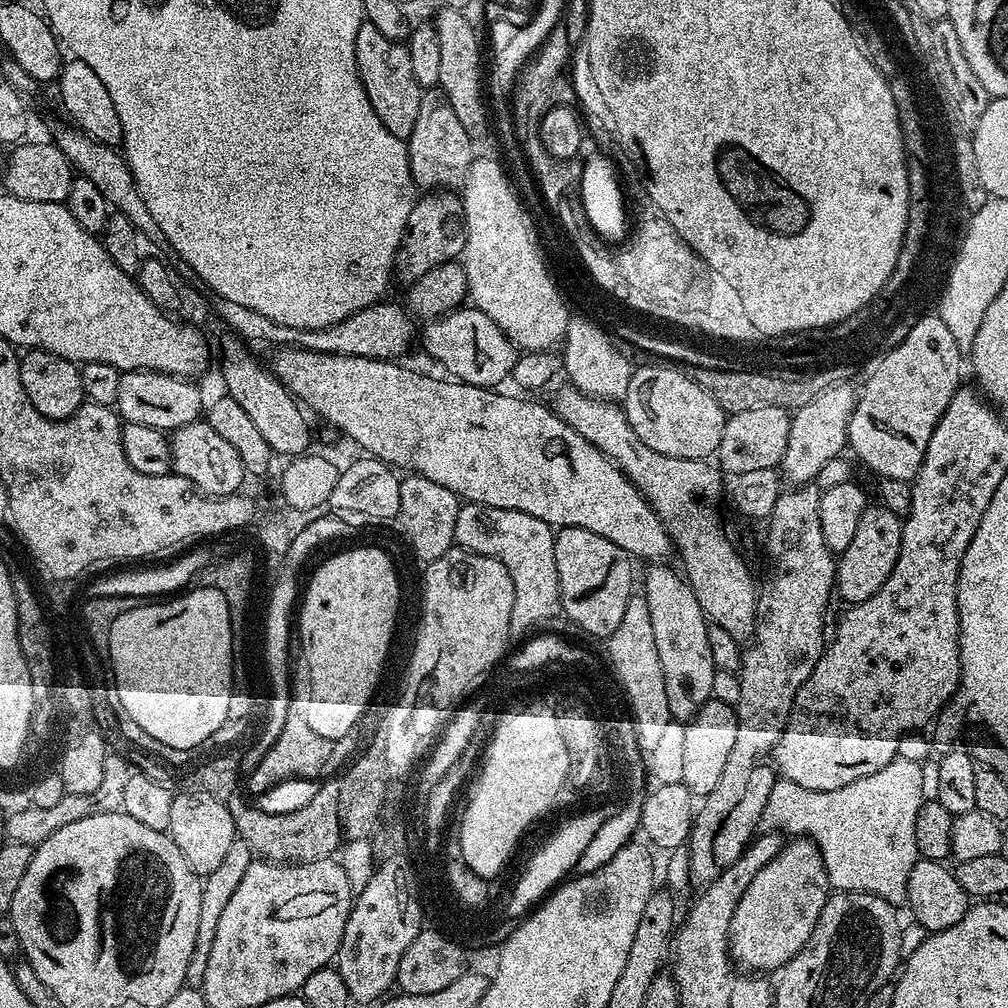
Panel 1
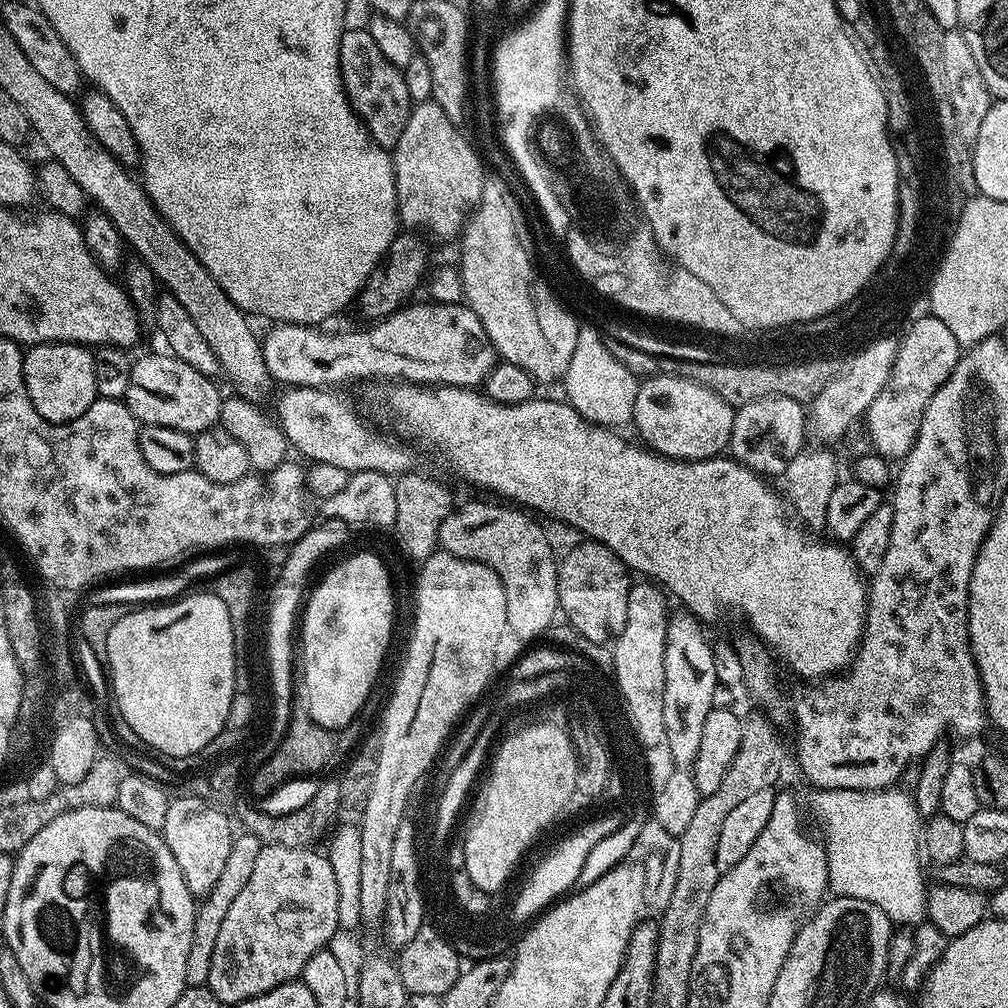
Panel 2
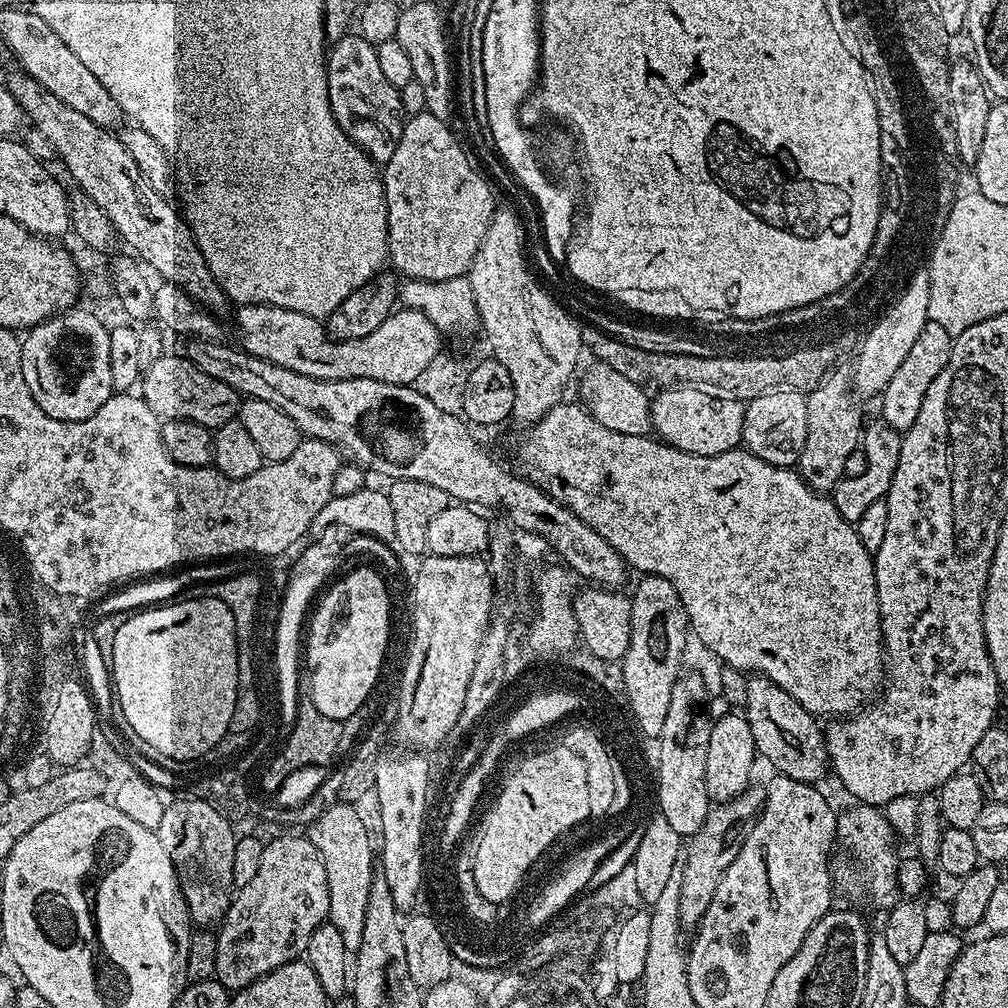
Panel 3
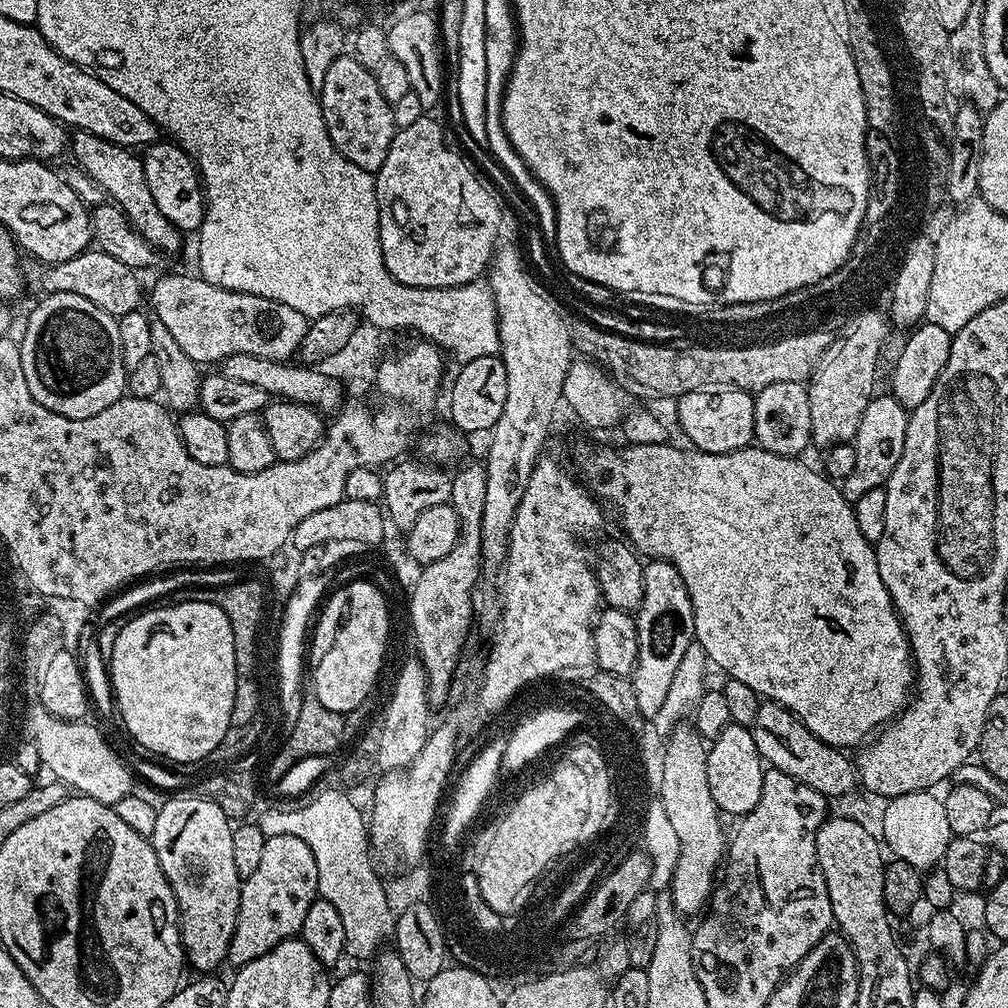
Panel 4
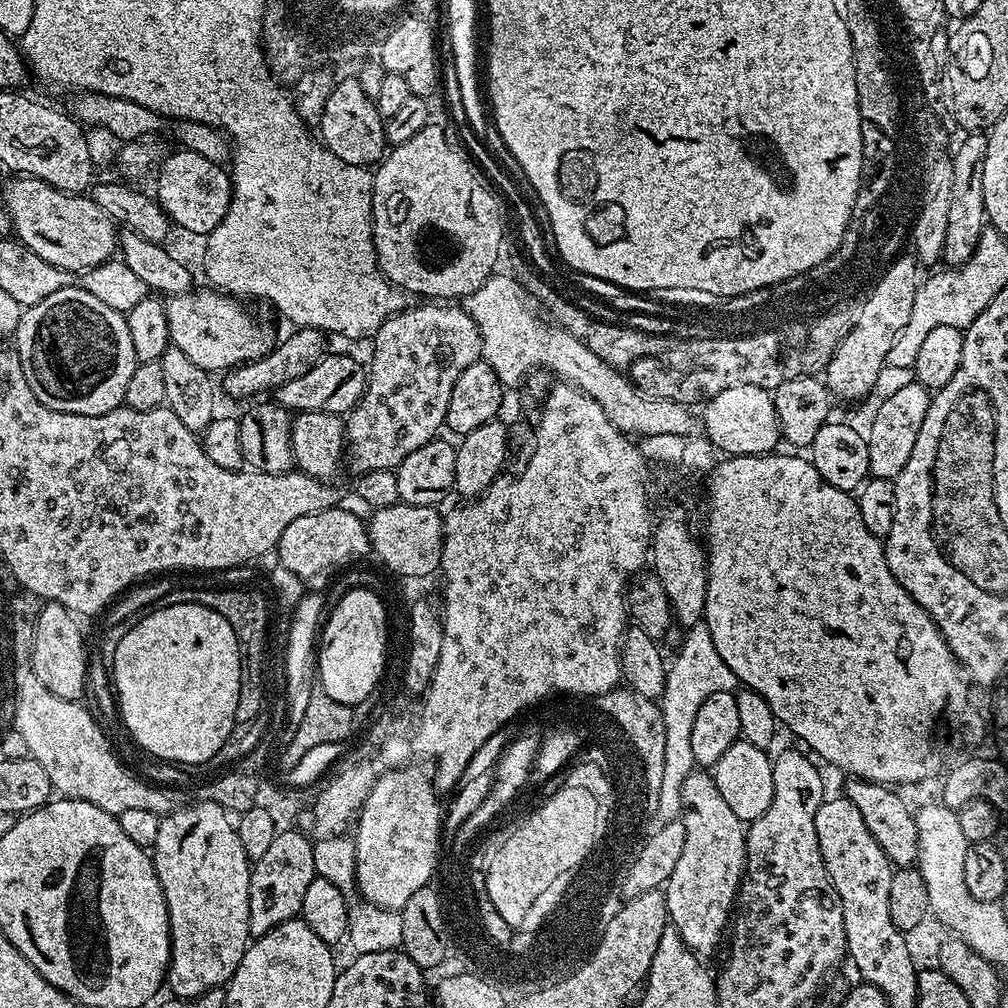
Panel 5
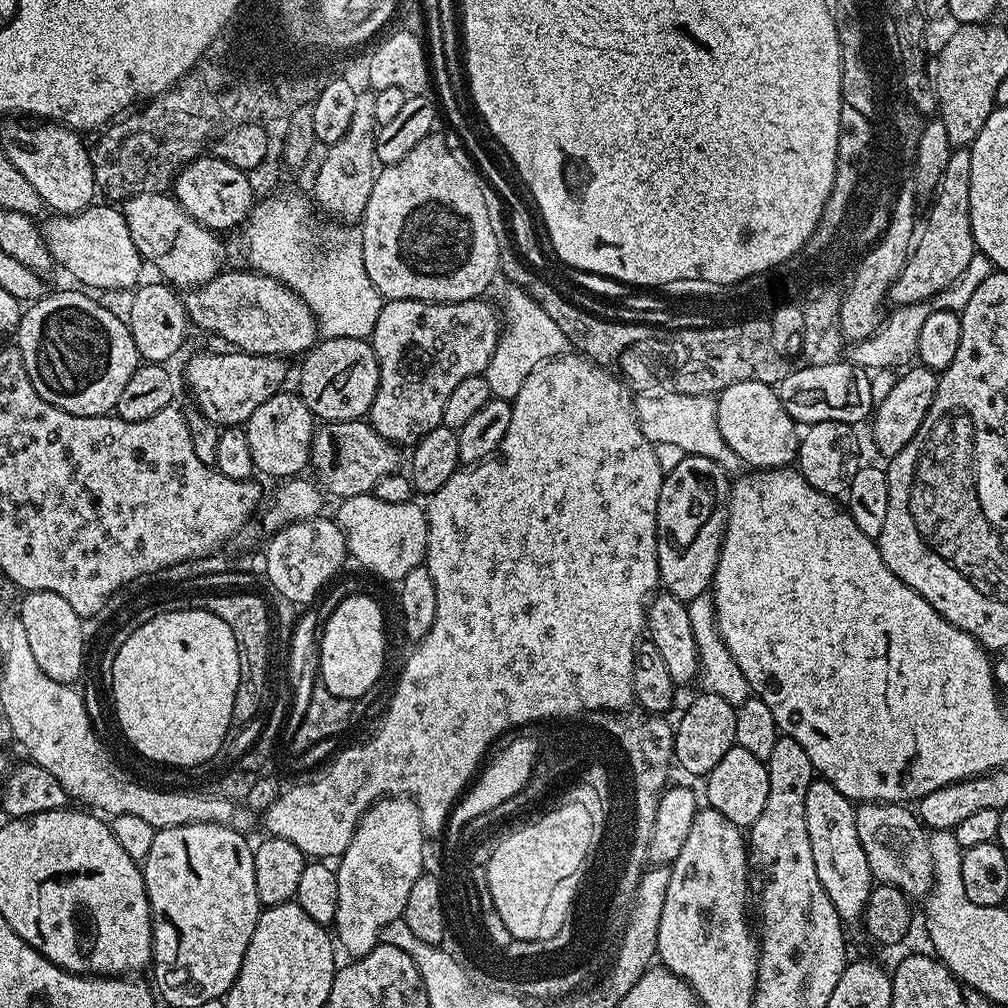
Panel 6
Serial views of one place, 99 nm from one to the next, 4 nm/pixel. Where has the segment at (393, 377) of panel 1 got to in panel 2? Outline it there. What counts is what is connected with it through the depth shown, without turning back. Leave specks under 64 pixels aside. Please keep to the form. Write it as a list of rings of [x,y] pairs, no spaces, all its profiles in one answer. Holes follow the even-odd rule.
[[[384,382],[376,387],[381,388],[376,388],[372,392],[372,408],[376,411],[377,418],[381,420],[379,423],[389,424],[384,426],[391,429],[399,439],[414,442],[417,449],[425,448],[426,451],[433,452],[438,459],[445,460],[466,483],[493,492],[496,495],[493,497],[503,498],[533,513],[541,512],[536,513],[541,517],[549,516],[552,520],[561,520],[562,523],[585,532],[583,535],[587,539],[605,544],[610,550],[614,550],[614,554],[618,554],[621,562],[633,573],[641,572],[644,575],[641,577],[663,586],[673,597],[676,595],[684,603],[681,605],[697,620],[701,622],[720,620],[731,612],[737,612],[752,627],[749,629],[759,636],[781,661],[784,659],[804,682],[816,682],[821,678],[837,675],[851,665],[852,657],[855,656],[860,640],[864,637],[864,619],[868,613],[865,577],[852,561],[851,551],[843,543],[833,542],[831,539],[820,540],[824,538],[809,534],[799,523],[794,522],[781,493],[777,489],[775,492],[768,485],[771,483],[759,472],[750,471],[744,464],[724,454],[714,456],[710,460],[673,460],[671,456],[661,456],[660,453],[653,452],[639,443],[636,445],[623,440],[619,436],[620,432],[611,427],[593,424],[586,417],[580,416],[578,410],[563,399],[560,401],[533,398],[521,404],[499,404],[475,387],[421,386],[407,382]]]

